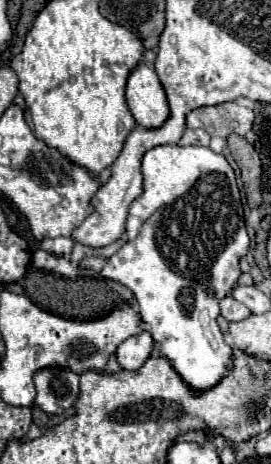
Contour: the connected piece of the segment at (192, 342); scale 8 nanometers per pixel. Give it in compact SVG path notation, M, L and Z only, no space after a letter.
M158 145L146 151L142 159L142 175L144 175L144 193L130 205L126 235L128 243L114 253L100 273L80 271L66 257L52 255L44 249L36 249L32 263L36 269L58 273L64 277L108 277L114 279L128 289L132 289L140 315L150 331L152 339L160 345L162 357L166 357L172 369L186 381L186 385L200 393L218 385L226 373L234 367L234 351L226 345L224 335L216 323L220 315L220 299L224 299L238 277L242 275L238 263L248 253L250 237L244 227L244 209L240 203L240 189L236 183L234 169L226 161L224 155L214 153L210 147L180 147L180 145Z

